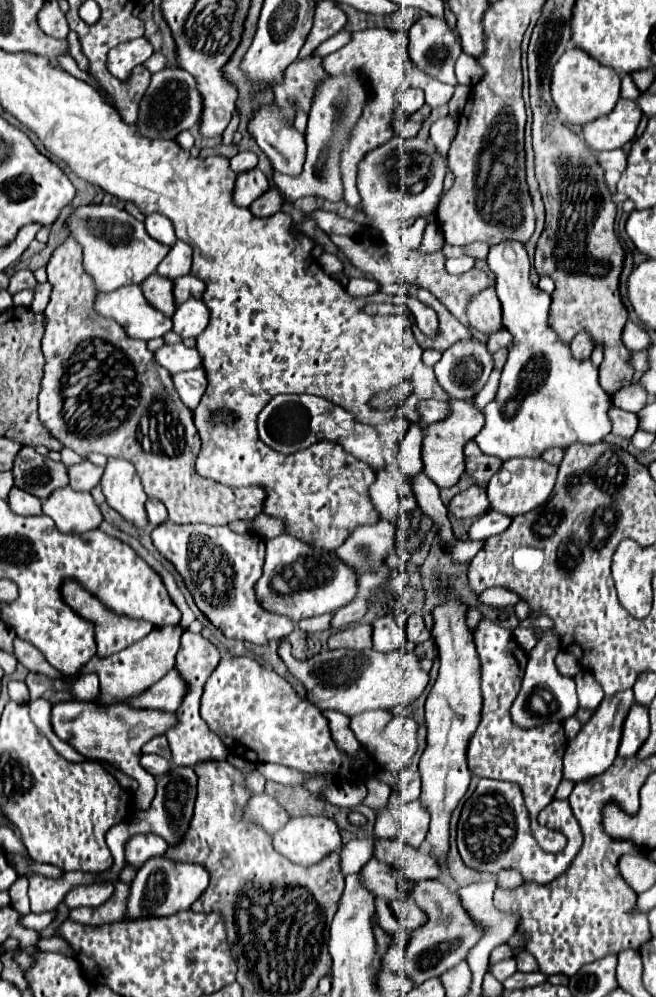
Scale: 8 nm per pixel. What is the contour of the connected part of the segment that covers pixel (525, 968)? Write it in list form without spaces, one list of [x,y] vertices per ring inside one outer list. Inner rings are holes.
[[[520,952],[520,954],[516,956],[516,962],[518,962],[518,970],[520,970],[520,972],[536,972],[536,970],[538,970],[536,958],[532,958],[528,952]]]

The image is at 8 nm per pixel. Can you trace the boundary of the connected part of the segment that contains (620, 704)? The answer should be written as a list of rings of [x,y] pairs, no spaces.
[[[624,690],[624,694],[616,694],[616,698],[604,698],[600,702],[594,716],[588,720],[588,724],[584,724],[580,734],[568,742],[568,748],[564,754],[564,780],[578,784],[604,774],[612,766],[618,754],[624,716],[628,714],[628,708],[632,702],[634,702],[632,690]]]

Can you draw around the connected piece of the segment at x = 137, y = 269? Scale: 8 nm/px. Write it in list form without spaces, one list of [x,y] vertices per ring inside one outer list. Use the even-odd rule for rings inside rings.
[[[80,206],[72,214],[68,230],[84,246],[84,270],[94,278],[100,292],[112,292],[128,284],[142,284],[156,272],[158,264],[170,250],[170,246],[154,242],[154,238],[146,234],[144,222],[138,222],[126,210],[116,206]]]

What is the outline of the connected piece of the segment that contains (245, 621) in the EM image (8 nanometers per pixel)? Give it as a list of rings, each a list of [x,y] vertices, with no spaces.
[[[162,522],[152,530],[152,542],[158,552],[168,558],[182,574],[196,606],[210,618],[218,628],[226,628],[236,638],[254,640],[256,644],[276,642],[286,638],[294,624],[288,616],[268,612],[260,606],[254,584],[260,580],[264,566],[264,538],[258,534],[236,534],[228,526],[208,524],[174,524]]]

